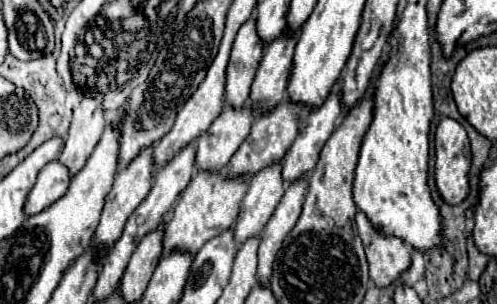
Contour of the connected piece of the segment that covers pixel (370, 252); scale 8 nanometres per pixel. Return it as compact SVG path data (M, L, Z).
M359 211L355 217L359 237L369 261L369 277L377 287L387 287L411 265L411 251L397 237L379 235L369 219Z

